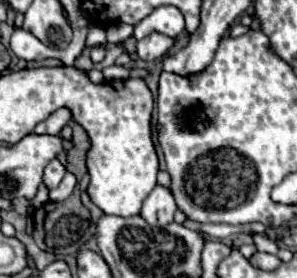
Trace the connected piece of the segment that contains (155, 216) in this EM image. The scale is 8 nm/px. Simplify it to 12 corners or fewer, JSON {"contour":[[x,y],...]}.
{"contour":[[156,186],[140,216],[150,226],[166,226],[176,212],[168,188]]}

